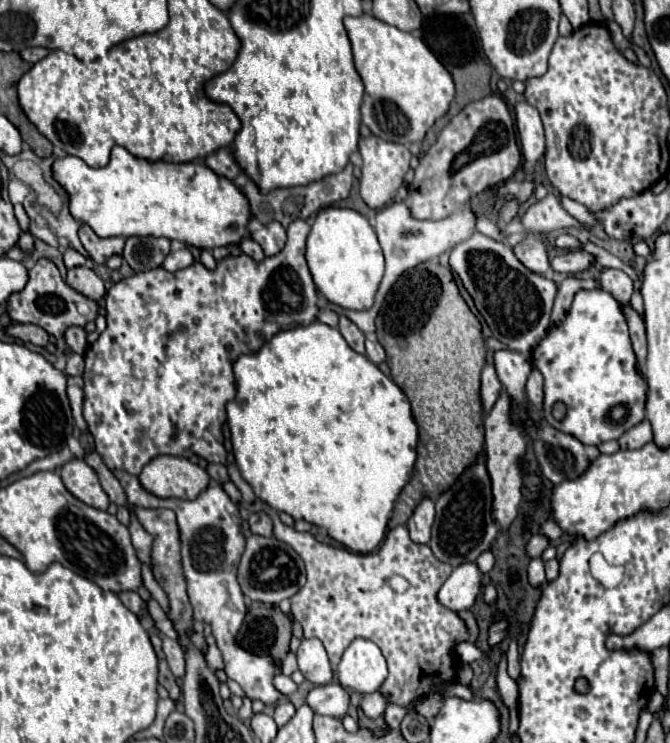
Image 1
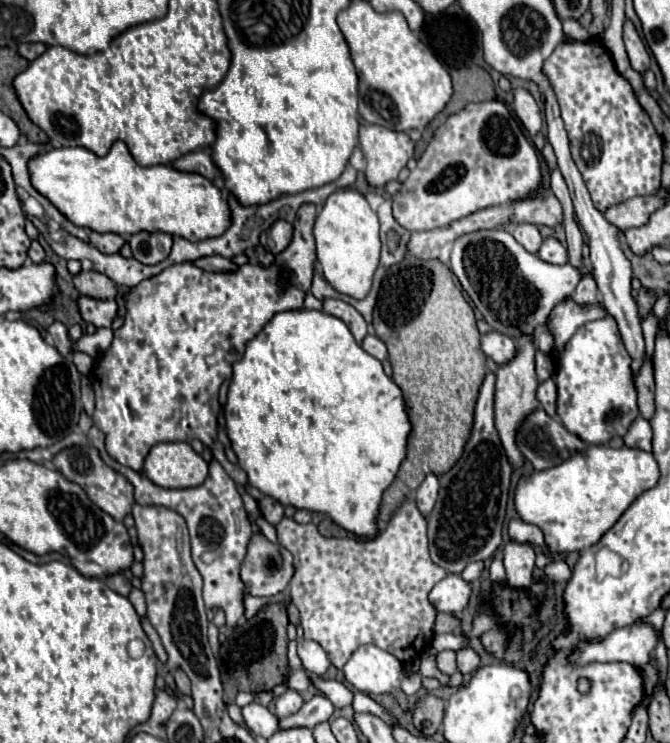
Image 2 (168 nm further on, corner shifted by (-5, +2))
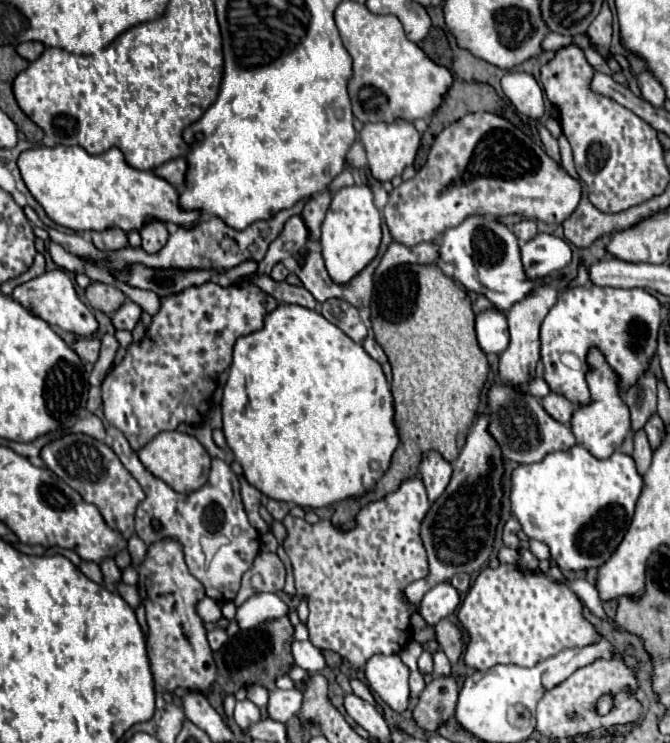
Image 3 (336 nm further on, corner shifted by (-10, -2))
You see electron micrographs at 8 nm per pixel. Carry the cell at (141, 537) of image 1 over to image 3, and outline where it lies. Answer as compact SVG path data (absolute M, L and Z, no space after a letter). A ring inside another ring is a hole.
M108 426L108 436L112 440L110 446L116 452L116 456L120 458L120 462L140 482L142 490L146 492L146 500L136 510L136 534L148 546L158 540L164 540L164 538L176 538L176 542L180 542L184 548L184 560L186 560L190 574L204 584L206 596L210 596L218 602L232 600L240 588L242 574L252 566L252 562L260 550L260 536L250 526L250 522L246 518L242 498L240 498L240 482L238 482L238 476L232 472L230 464L226 464L218 458L212 458L212 462L216 462L216 464L212 464L210 480L206 482L206 486L202 486L200 490L190 492L190 494L180 494L144 468L144 464L138 460L136 452L130 448L128 440L124 438L124 434L118 428ZM152 518L160 520L160 524L162 524L160 532L156 532L152 528L152 524L150 524ZM208 532L222 532L230 538L230 542L218 552L218 560L206 568L202 548L200 548L200 536L204 536Z

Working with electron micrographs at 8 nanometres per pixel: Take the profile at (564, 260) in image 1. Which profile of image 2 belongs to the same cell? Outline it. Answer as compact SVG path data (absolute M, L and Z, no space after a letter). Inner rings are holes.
M545 238L539 250L539 258L549 264L567 264L567 250L555 238Z

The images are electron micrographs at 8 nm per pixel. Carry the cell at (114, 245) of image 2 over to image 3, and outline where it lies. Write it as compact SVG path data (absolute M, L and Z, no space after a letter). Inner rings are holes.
M108 228L102 232L92 232L92 242L102 252L114 252L128 246L128 236L122 228Z

